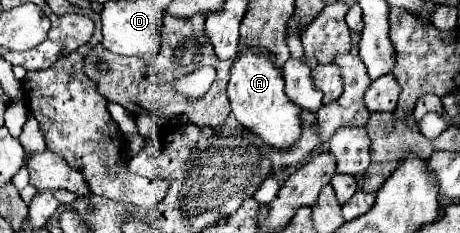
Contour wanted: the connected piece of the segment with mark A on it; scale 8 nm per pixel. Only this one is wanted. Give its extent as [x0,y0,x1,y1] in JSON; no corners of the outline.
[228,48,300,148]

